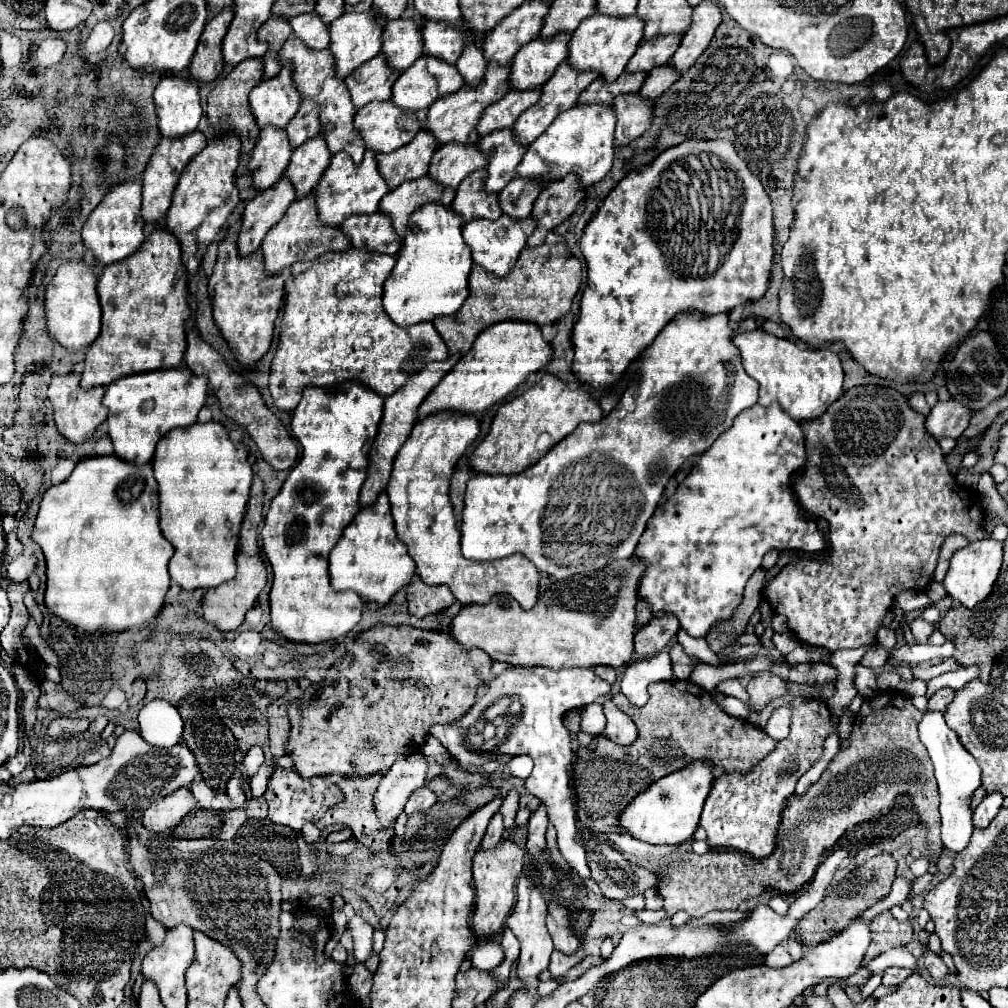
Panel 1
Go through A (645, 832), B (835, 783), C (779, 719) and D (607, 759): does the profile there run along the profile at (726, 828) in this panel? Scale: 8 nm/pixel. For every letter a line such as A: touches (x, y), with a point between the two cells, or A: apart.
A: touches (704, 802)
B: touches (775, 838)
C: touches (789, 723)
D: touches (754, 765)

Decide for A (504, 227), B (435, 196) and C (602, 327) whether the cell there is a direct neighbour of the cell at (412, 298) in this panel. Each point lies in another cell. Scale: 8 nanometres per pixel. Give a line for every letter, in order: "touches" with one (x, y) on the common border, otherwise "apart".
A: touches (467, 244)
B: touches (418, 208)
C: apart

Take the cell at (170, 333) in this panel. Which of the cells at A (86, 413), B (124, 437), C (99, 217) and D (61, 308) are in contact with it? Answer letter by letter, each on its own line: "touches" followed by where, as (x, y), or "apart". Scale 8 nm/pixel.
A: touches (89, 388)
B: touches (145, 371)
C: touches (126, 257)
D: touches (100, 308)

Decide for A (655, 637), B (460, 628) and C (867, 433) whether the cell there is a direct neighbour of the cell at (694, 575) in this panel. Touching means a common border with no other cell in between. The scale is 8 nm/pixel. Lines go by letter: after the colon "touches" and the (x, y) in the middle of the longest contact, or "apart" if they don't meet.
A: touches (670, 614)
B: touches (640, 575)
C: touches (799, 473)

